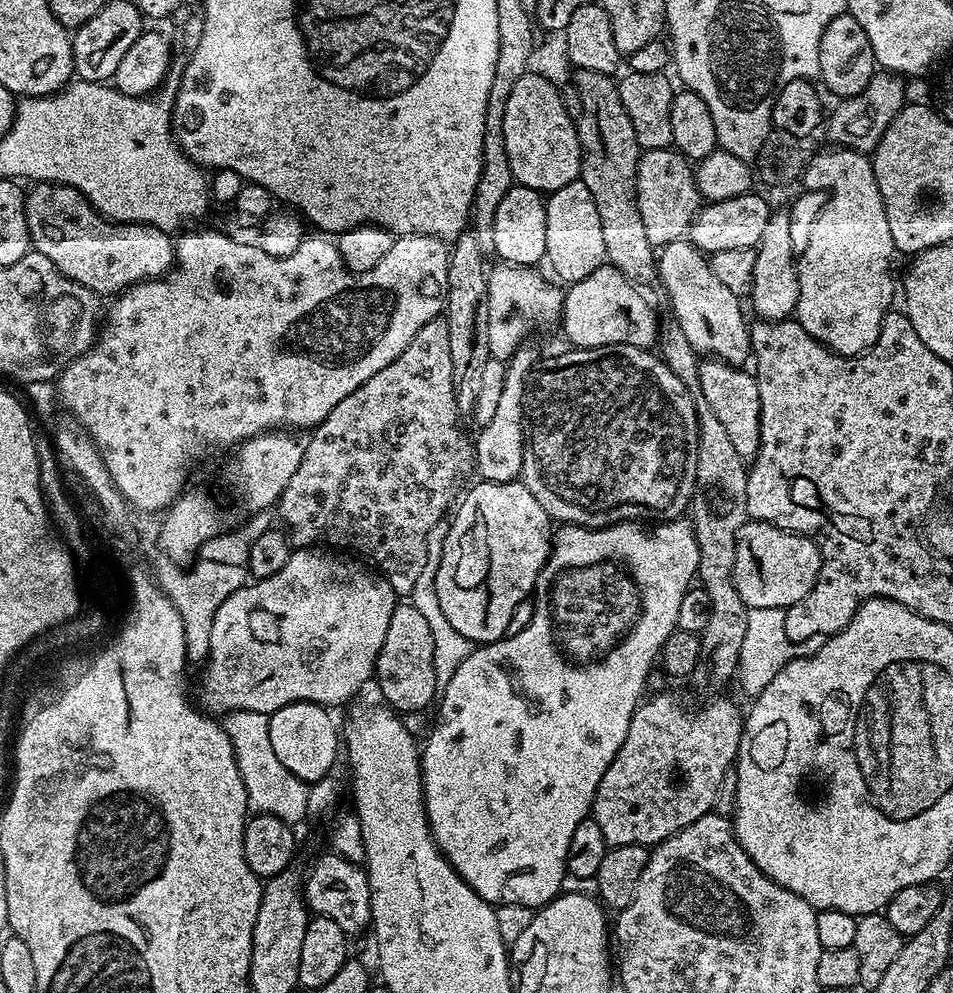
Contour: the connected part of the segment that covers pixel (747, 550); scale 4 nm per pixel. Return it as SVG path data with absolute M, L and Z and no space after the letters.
M752 520L744 525L736 543L732 584L748 608L786 610L810 594L820 573L820 561L820 548L812 537L787 532L777 524Z

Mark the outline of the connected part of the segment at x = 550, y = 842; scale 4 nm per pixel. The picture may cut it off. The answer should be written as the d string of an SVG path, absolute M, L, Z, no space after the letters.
M684 518L652 522L647 527L640 522L612 524L608 528L561 527L555 533L548 561L536 579L536 609L533 610L528 625L520 629L517 627L511 634L505 635L503 640L473 647L470 658L466 658L466 662L462 662L462 666L454 670L454 678L443 685L438 696L440 713L436 716L436 725L433 726L428 741L425 744L423 741L420 754L424 809L428 815L428 825L432 828L432 837L435 838L441 854L450 861L452 869L489 904L499 906L518 903L539 910L555 896L561 895L570 837L574 835L578 822L589 819L598 782L602 782L602 774L606 774L610 762L614 762L614 754L618 754L626 738L626 730L630 730L630 718L636 712L638 701L645 695L644 683L648 680L648 671L652 664L654 668L657 663L666 638L677 631L678 606L682 602L682 594L693 587L699 571L700 551L696 531Z

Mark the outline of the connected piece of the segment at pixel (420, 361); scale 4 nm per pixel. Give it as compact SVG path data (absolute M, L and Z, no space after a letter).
M437 318L426 322L426 326L422 326L422 330L418 330L418 334L414 334L414 338L410 338L410 346L406 346L406 350L402 350L402 354L398 354L398 358L394 358L394 362L390 362L390 366L386 366L386 370L378 370L378 374L374 374L374 378L370 378L365 384L358 386L358 390L354 390L354 394L346 394L346 398L342 398L342 402L338 402L338 406L334 406L334 410L330 410L330 414L326 414L322 423L311 429L309 436L312 437L307 437L302 462L299 464L294 478L290 478L290 486L286 486L286 490L282 490L278 501L280 516L284 519L282 524L291 543L296 546L312 546L319 542L332 550L361 552L361 554L356 554L361 557L369 556L369 558L364 558L375 565L380 575L387 578L397 597L407 597L414 590L414 582L418 582L418 574L422 574L422 566L426 566L426 550L428 549L430 530L434 530L434 526L445 519L444 511L448 507L449 511L457 499L456 487L463 482L464 475L468 471L471 473L474 468L474 448L469 437L468 440L464 437L463 430L459 428L460 423L462 423L462 417L456 405L454 391L454 362L450 362L450 330L443 318Z

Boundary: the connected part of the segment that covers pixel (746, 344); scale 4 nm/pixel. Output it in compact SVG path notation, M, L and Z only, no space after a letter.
M691 239L675 240L663 245L658 252L658 284L664 287L672 303L674 323L690 341L701 357L724 360L728 364L744 366L749 363L752 339L748 337L749 321L744 321L741 297L735 296L712 269L712 261L698 251Z

